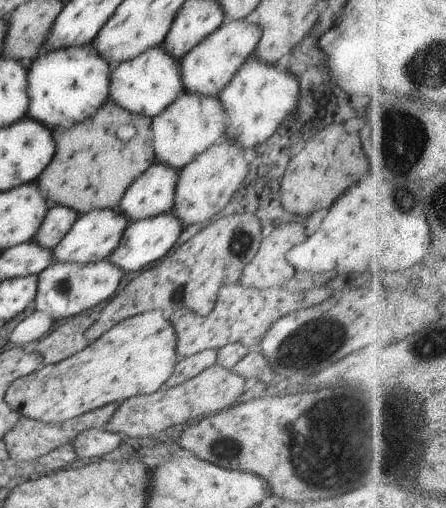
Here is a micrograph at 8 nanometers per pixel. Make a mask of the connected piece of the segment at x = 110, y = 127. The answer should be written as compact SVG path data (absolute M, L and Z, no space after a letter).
M107 102L95 116L81 124L55 128L57 152L53 162L39 176L39 188L47 198L75 209L81 215L93 209L117 208L125 190L156 160L155 151L147 140L151 125L149 116L137 116L113 102Z

